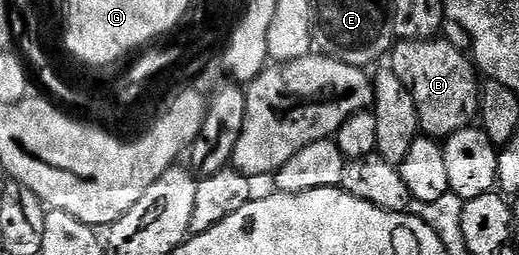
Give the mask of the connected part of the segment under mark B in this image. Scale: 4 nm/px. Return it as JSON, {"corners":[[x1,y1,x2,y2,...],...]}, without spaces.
{"corners":[[445,39,429,41,398,41,388,54,389,68,394,70,408,87,412,99,416,103,419,130,427,137,445,139,456,131,471,128,478,117,478,98,480,96,479,70,473,60,463,50,452,47]]}

